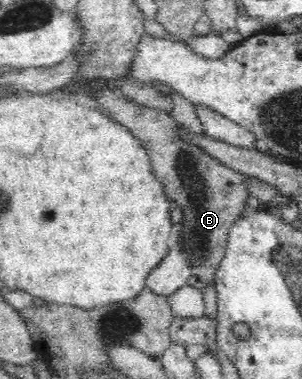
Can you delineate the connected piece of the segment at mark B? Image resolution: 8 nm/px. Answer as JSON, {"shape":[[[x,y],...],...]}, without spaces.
{"shape":[[[102,88],[95,93],[94,98],[109,109],[117,122],[128,127],[141,140],[165,196],[182,210],[178,244],[189,256],[192,276],[188,284],[203,292],[205,288],[215,284],[217,270],[226,254],[229,232],[241,219],[245,202],[250,196],[245,175],[221,164],[205,154],[201,148],[181,140],[175,132],[178,123],[169,113],[137,105],[115,89]]]}

